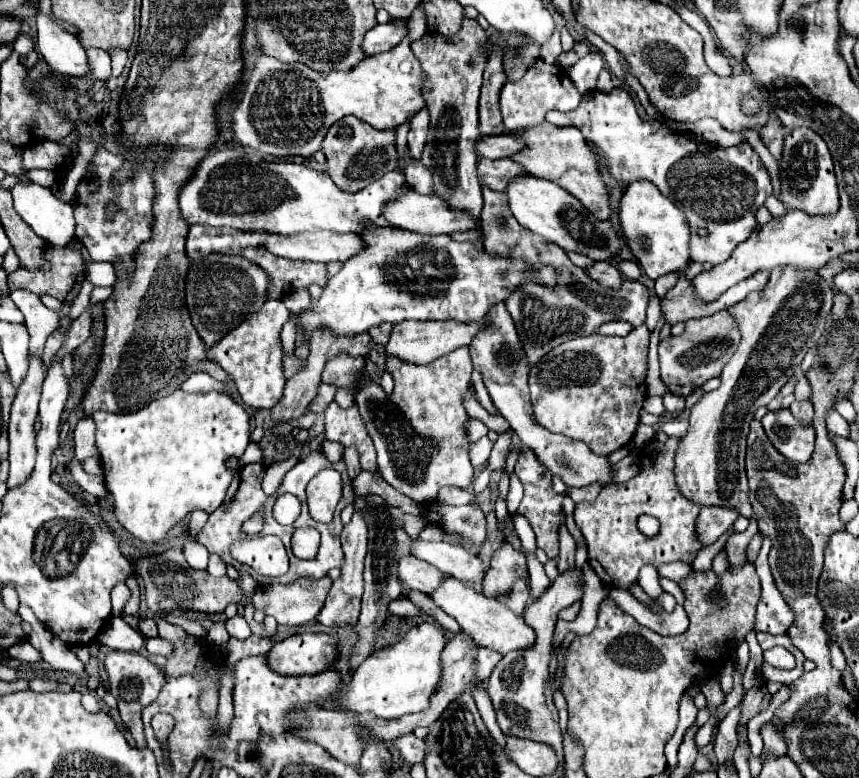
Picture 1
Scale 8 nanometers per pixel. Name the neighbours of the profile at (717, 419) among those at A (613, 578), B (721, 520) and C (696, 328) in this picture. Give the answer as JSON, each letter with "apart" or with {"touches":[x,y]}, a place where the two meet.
{"A":{"touches":[676,479]},"B":{"touches":[724,506]},"C":{"touches":[738,341]}}

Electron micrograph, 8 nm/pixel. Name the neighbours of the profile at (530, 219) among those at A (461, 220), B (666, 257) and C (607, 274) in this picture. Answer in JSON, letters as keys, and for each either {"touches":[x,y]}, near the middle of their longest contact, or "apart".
{"A":"apart","B":{"touches":[621,235]},"C":{"touches":[603,261]}}

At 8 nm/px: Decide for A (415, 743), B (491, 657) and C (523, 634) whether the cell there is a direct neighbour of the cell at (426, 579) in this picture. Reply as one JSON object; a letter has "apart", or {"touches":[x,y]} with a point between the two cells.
{"A":"apart","B":"apart","C":{"touches":[438,585]}}

